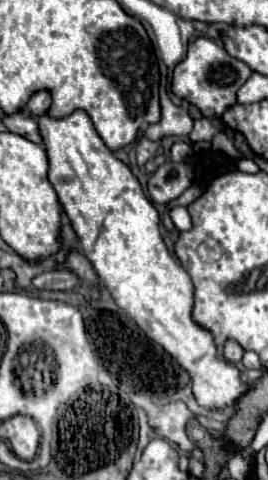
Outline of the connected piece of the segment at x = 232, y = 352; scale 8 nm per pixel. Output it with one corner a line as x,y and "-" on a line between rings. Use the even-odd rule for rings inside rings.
227,340
225,342
225,346
223,346
223,356
227,358
227,360
231,360
231,362
241,362
241,358
243,358
243,348
235,342
235,340

